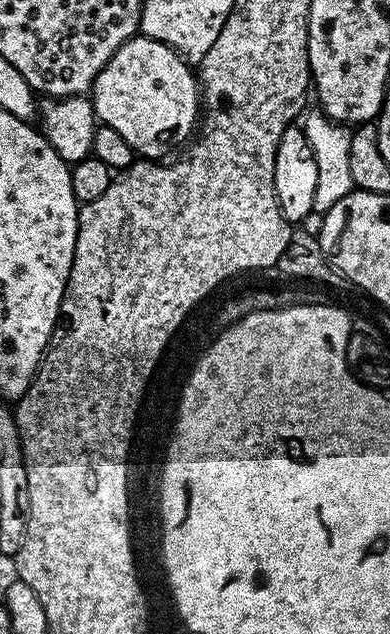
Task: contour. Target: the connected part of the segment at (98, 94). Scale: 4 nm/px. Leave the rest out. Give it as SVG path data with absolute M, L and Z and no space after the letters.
M142 35L131 38L99 71L91 90L93 109L100 124L111 127L127 139L134 154L145 159L165 159L176 145L181 145L189 136L194 136L199 125L199 110L202 108L199 77L184 56L171 46Z

